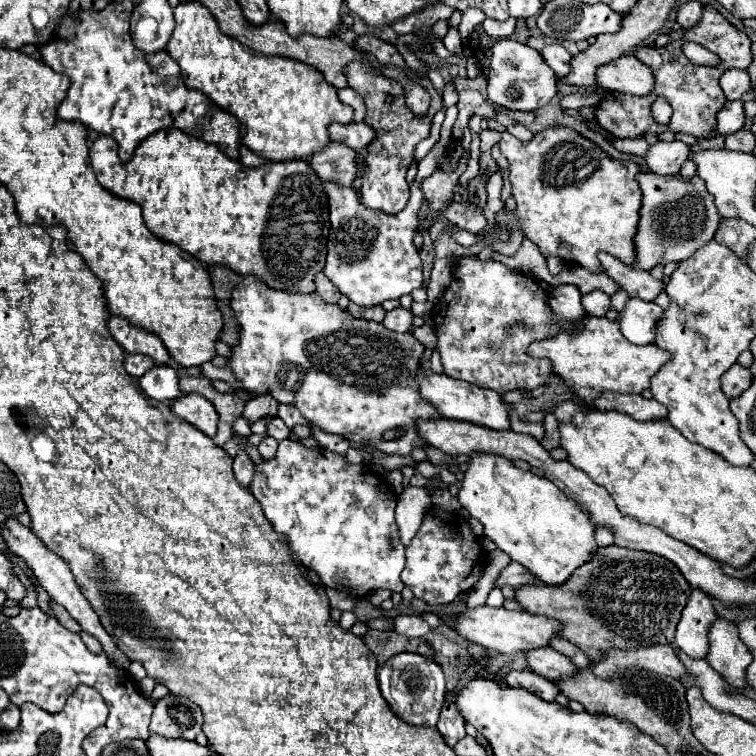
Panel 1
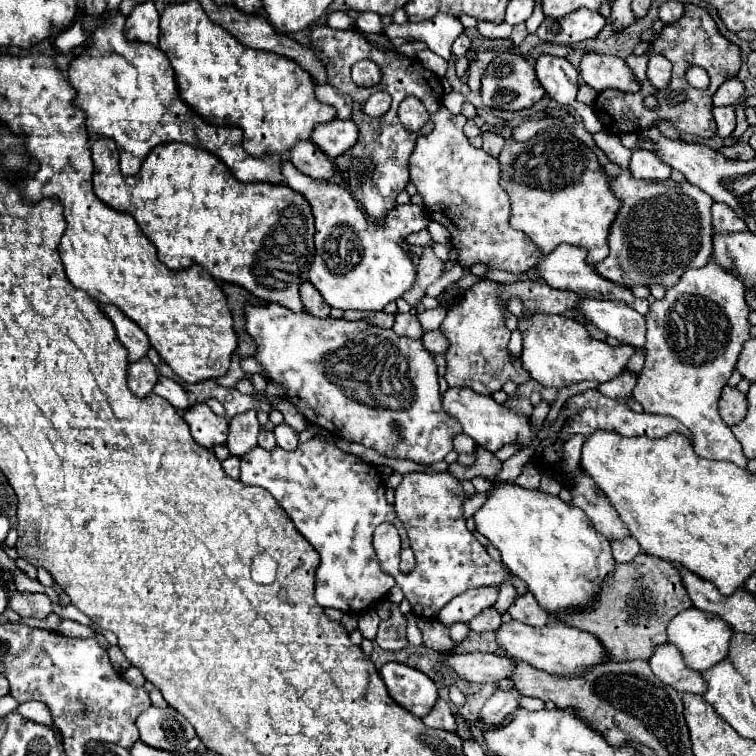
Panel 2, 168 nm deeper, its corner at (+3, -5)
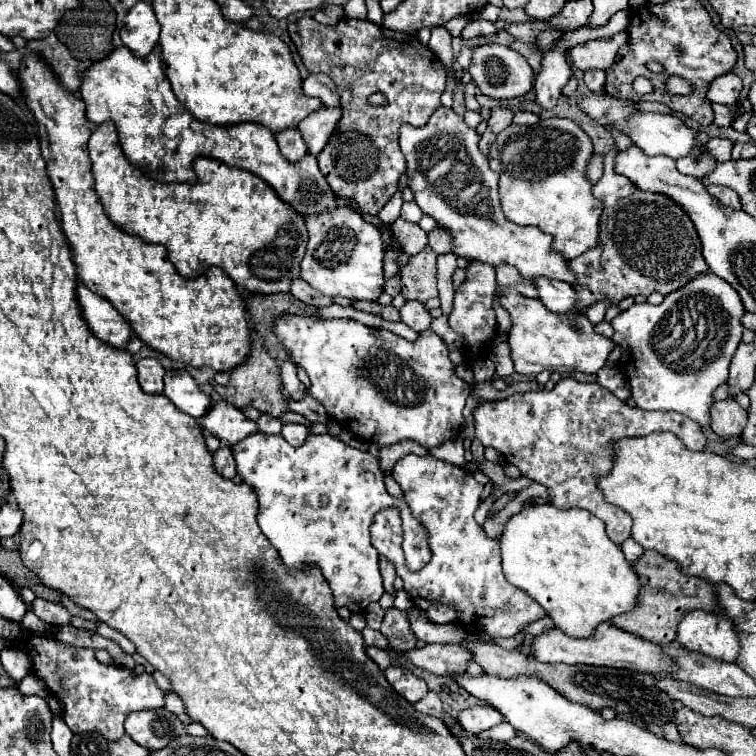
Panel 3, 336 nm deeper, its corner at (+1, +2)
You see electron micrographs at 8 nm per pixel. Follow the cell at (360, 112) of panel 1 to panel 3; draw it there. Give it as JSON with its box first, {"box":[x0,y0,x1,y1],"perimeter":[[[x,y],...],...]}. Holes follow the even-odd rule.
{"box":[302,73,340,107],"perimeter":[[[314,73],[308,75],[302,83],[302,91],[308,97],[318,97],[322,101],[322,105],[330,105],[330,107],[338,107],[340,105],[340,97],[338,91],[332,83],[332,79],[324,73]]]}

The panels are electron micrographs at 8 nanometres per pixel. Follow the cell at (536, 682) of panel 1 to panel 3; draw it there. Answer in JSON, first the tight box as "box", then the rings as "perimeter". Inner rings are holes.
{"box":[456,705,504,735],"perimeter":[[[478,705],[478,707],[470,707],[470,709],[460,711],[456,721],[460,723],[460,727],[464,731],[468,731],[468,735],[478,735],[478,733],[502,723],[504,717],[488,705]]]}

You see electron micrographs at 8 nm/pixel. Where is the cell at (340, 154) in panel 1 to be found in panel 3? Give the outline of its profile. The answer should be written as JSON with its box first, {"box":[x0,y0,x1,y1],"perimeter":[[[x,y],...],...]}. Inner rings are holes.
{"box":[276,129,308,161],"perimeter":[[[284,129],[276,133],[276,141],[280,145],[282,155],[288,161],[298,161],[300,157],[304,157],[308,151],[304,147],[304,141],[300,139],[300,133],[296,129]]]}

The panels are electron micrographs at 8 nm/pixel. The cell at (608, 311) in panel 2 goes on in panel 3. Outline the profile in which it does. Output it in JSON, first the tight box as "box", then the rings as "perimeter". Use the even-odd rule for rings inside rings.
{"box":[532,277,576,313],"perimeter":[[[534,277],[532,283],[538,289],[538,299],[552,313],[574,311],[572,303],[576,303],[576,291],[572,291],[570,283],[554,281],[554,279],[546,279],[546,277]]]}

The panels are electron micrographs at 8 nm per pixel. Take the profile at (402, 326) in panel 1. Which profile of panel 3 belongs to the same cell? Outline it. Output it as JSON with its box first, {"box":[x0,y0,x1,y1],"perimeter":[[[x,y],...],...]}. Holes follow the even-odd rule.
{"box":[400,301,432,333],"perimeter":[[[406,301],[404,307],[400,309],[400,315],[402,315],[402,323],[406,323],[408,327],[412,327],[418,333],[430,329],[432,317],[420,301]]]}

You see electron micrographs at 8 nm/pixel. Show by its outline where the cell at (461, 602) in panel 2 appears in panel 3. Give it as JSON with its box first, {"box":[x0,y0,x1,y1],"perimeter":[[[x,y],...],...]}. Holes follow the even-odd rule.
{"box":[426,605,456,623],"perimeter":[[[430,605],[426,609],[426,617],[432,623],[454,623],[456,621],[456,611],[452,611],[452,607],[436,607],[436,605]]]}

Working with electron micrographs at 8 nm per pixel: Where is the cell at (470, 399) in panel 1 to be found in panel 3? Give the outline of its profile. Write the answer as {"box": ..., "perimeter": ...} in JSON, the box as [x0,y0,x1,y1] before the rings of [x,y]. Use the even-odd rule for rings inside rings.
{"box":[474,379,706,545],"perimeter":[[[562,379],[552,391],[514,393],[502,401],[482,403],[474,411],[474,433],[484,447],[494,447],[516,465],[520,473],[548,489],[550,503],[558,509],[586,509],[604,521],[608,537],[622,545],[630,537],[632,517],[604,503],[598,481],[614,465],[612,443],[624,437],[644,437],[656,431],[672,431],[690,451],[700,451],[706,437],[696,421],[672,411],[644,411],[616,399],[598,383]]]}

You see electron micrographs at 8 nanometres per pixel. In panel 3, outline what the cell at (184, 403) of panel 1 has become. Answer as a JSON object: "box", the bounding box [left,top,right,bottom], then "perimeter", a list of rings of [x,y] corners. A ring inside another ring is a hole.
{"box":[202,401,258,445],"perimeter":[[[224,401],[212,405],[212,409],[202,417],[202,427],[230,445],[258,433],[258,425],[254,421],[250,421],[238,407],[232,407]]]}

